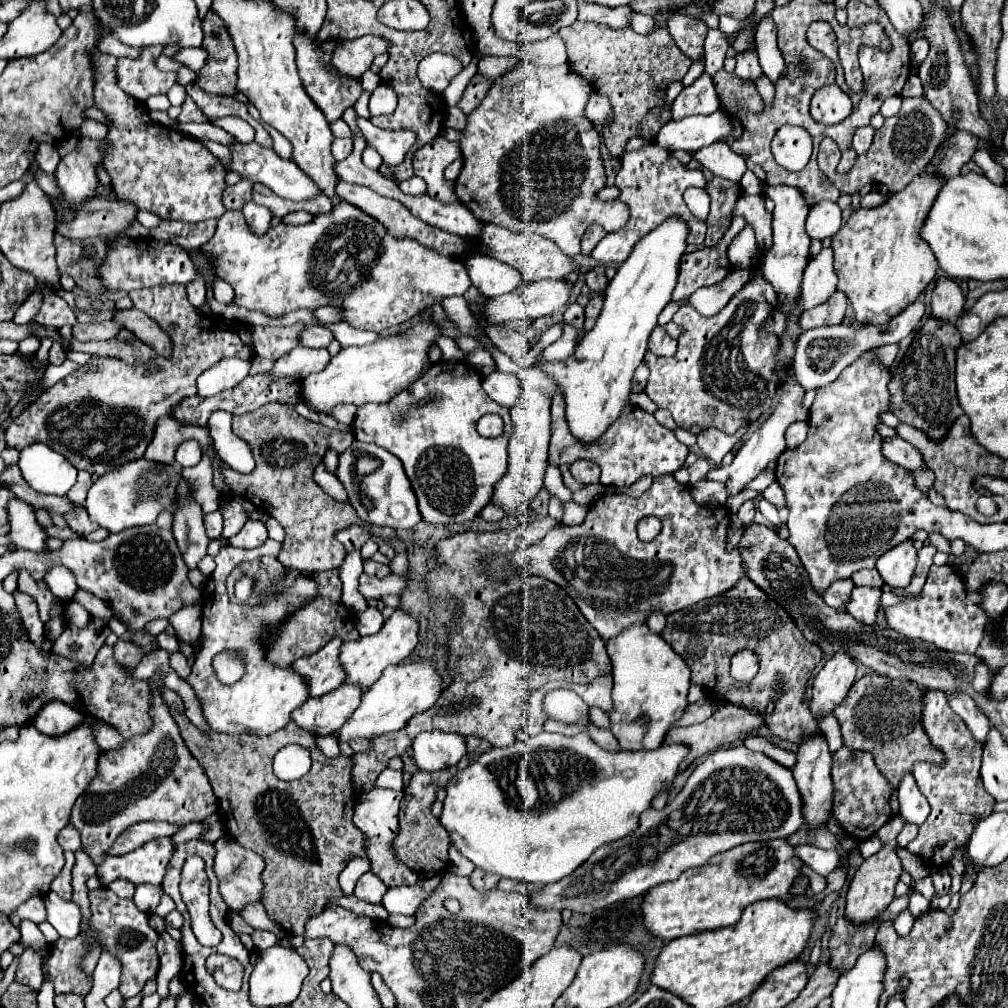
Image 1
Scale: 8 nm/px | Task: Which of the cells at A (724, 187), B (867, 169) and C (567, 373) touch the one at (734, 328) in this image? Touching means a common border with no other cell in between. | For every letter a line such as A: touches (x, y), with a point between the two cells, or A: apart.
A: touches (721, 237)
B: apart
C: touches (677, 276)

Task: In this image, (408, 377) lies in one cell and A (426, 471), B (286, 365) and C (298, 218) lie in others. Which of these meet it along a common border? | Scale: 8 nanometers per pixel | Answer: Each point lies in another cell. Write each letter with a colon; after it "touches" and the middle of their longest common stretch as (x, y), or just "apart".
A: touches (396, 394)
B: touches (318, 371)
C: apart

